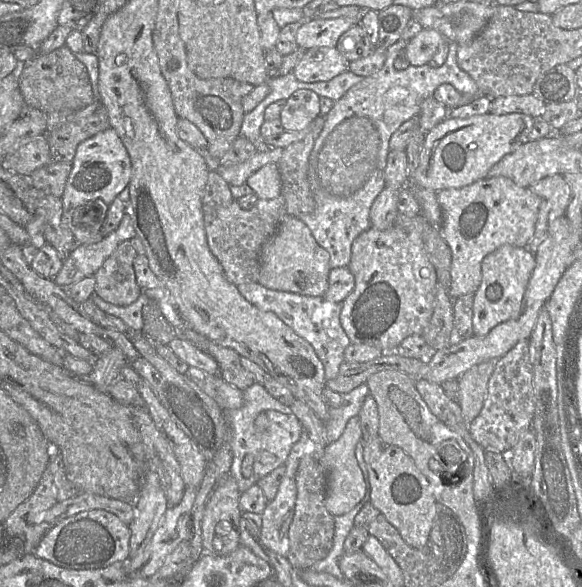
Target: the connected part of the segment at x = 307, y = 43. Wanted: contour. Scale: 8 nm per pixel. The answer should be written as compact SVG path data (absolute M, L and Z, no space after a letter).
M361 16L307 19L297 31L296 42L298 47L306 50L316 47L336 47L341 35L357 24L361 24Z

